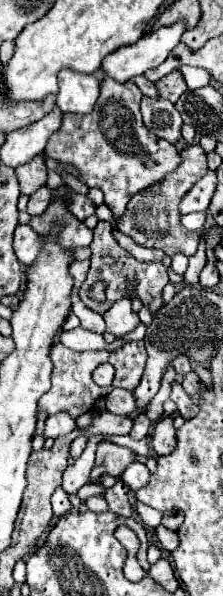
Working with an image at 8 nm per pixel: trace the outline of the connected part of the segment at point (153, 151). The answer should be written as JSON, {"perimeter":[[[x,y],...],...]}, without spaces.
{"perimeter":[[[102,78],[96,110],[92,110],[92,114],[64,114],[60,130],[50,136],[44,150],[48,158],[74,164],[80,172],[80,180],[90,188],[102,188],[114,218],[124,214],[128,200],[134,194],[160,182],[180,164],[176,146],[156,138],[142,124],[140,100],[142,92],[134,82],[120,84],[112,82],[112,78]]]}

